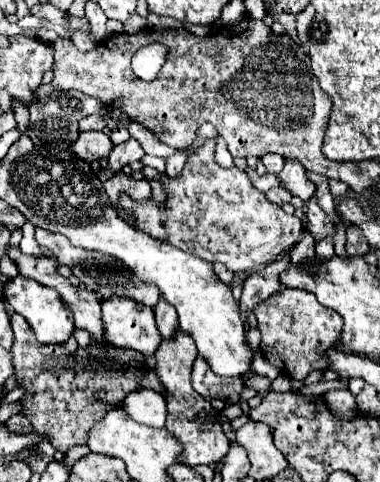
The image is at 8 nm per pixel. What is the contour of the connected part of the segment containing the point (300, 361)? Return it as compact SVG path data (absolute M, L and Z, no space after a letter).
M280 289L272 297L256 305L258 329L262 333L264 351L262 355L290 379L304 381L310 371L326 371L328 361L324 361L324 349L336 349L340 339L340 329L344 325L342 317L320 305L316 297L302 289Z

